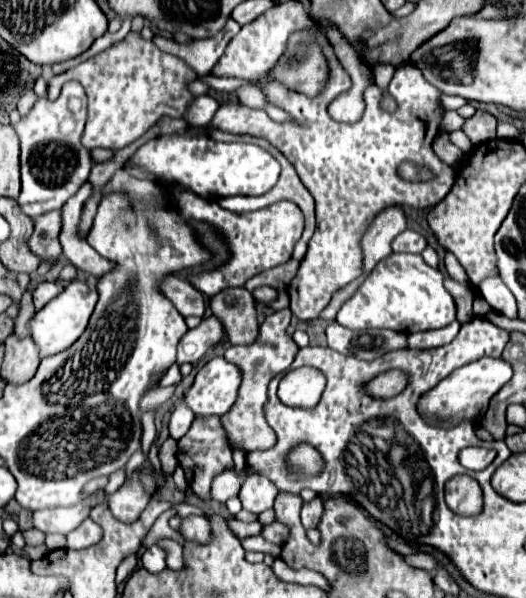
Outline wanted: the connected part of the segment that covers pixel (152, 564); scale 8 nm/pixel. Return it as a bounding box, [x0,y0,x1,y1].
[141,545,165,573]

